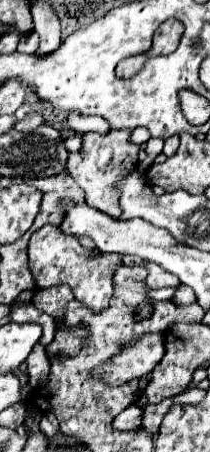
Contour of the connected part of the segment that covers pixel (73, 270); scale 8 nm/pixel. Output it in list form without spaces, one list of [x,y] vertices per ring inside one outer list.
[[[45,225],[29,241],[29,269],[37,281],[37,287],[45,289],[51,285],[69,285],[75,299],[101,311],[109,305],[109,297],[113,295],[113,271],[121,265],[121,257],[113,253],[101,253],[95,259],[89,259],[91,249],[79,245],[77,237],[61,233],[59,227]]]

